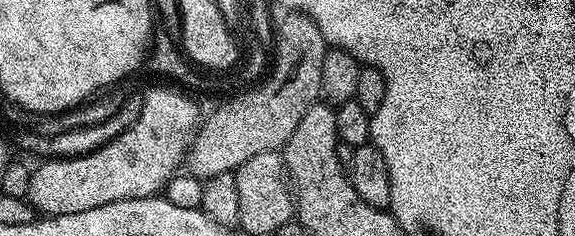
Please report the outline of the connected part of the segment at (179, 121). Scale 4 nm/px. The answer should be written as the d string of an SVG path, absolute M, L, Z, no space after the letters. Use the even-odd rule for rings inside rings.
M160 84L155 90L150 90L146 94L146 99L142 102L142 111L138 114L138 122L134 122L126 131L123 132L119 138L111 140L107 146L102 146L99 150L94 150L91 154L82 154L79 158L54 158L51 162L42 162L37 167L36 165L31 169L30 179L28 180L28 192L26 193L26 201L34 208L39 215L53 216L56 214L71 214L72 212L88 212L88 208L100 208L100 204L112 204L116 200L132 200L133 198L152 198L161 195L166 188L166 181L168 181L173 174L179 173L180 165L183 163L190 143L196 133L196 127L200 122L200 114L198 118L198 106L186 94L181 94L181 89L172 88L176 90L169 90L169 85Z

